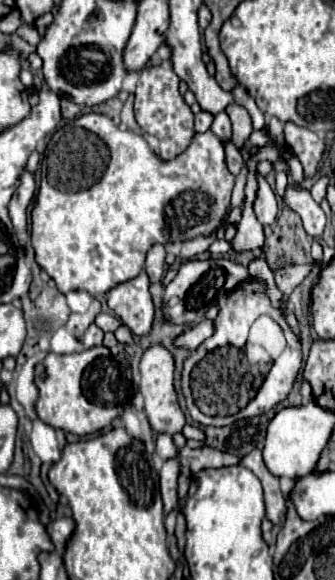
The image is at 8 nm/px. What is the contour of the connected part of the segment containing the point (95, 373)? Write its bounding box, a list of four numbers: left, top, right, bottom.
[34,347,134,435]

